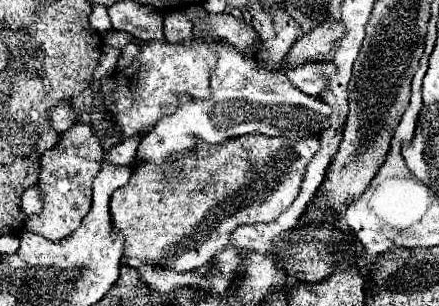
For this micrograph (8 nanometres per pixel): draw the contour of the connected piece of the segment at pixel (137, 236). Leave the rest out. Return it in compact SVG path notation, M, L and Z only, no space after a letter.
M246 134L238 138L230 138L222 144L206 144L200 142L196 150L186 154L176 154L172 162L174 178L166 180L164 170L150 162L142 162L140 166L132 166L130 182L118 188L112 194L110 214L114 226L124 236L124 256L148 260L154 266L172 268L178 272L194 270L210 262L210 258L226 248L230 240L230 232L242 224L256 222L272 222L276 220L296 198L304 170L310 158L320 148L318 138L266 138L256 134Z

